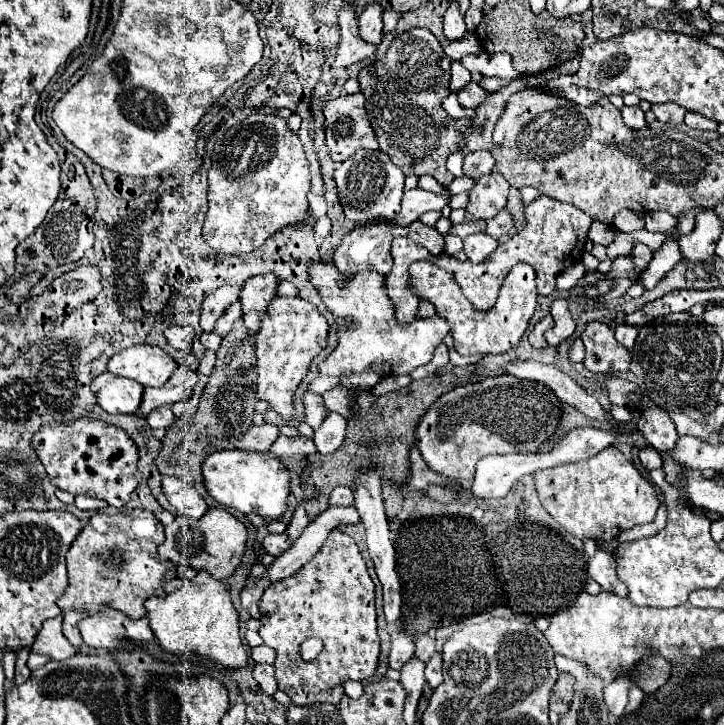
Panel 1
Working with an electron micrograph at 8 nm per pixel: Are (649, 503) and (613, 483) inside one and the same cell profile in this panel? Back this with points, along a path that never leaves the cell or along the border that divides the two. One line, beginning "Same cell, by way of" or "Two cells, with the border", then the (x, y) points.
Same cell, by way of (647, 505)

